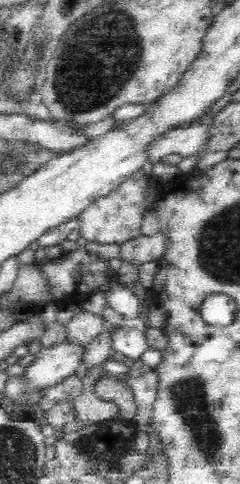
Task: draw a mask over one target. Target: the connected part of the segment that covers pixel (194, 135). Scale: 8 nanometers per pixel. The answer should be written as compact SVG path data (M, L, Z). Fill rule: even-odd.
M204 115L201 120L184 126L170 128L157 139L152 139L144 148L145 158L152 162L159 162L168 154L189 157L194 154L203 154L204 143L207 139L208 126L212 122L212 116Z

